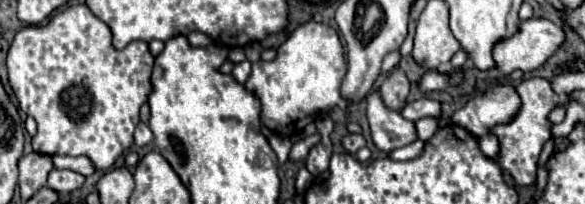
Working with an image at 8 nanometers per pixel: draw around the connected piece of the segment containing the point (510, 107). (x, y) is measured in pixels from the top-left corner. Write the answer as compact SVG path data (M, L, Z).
M503 85L489 89L483 97L471 99L465 107L461 107L451 119L455 125L463 127L475 137L487 135L489 129L497 123L507 123L517 113L521 101L515 93L513 85Z

